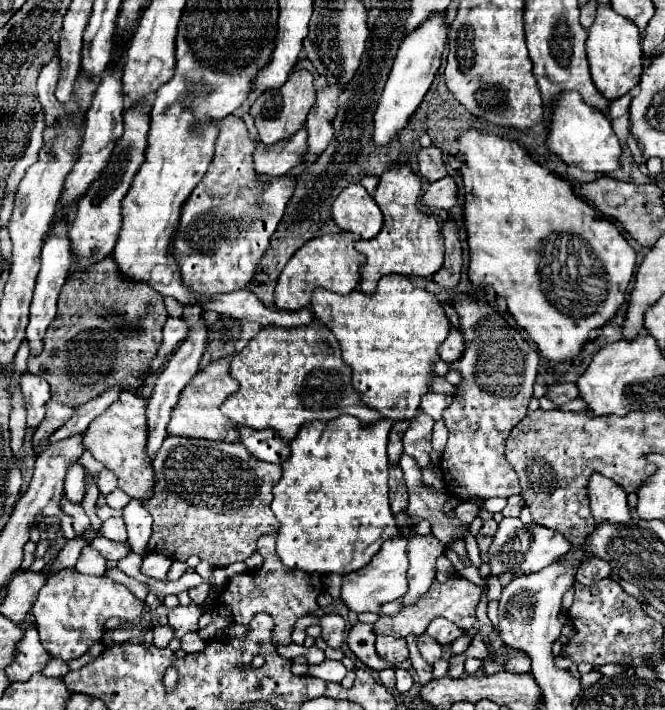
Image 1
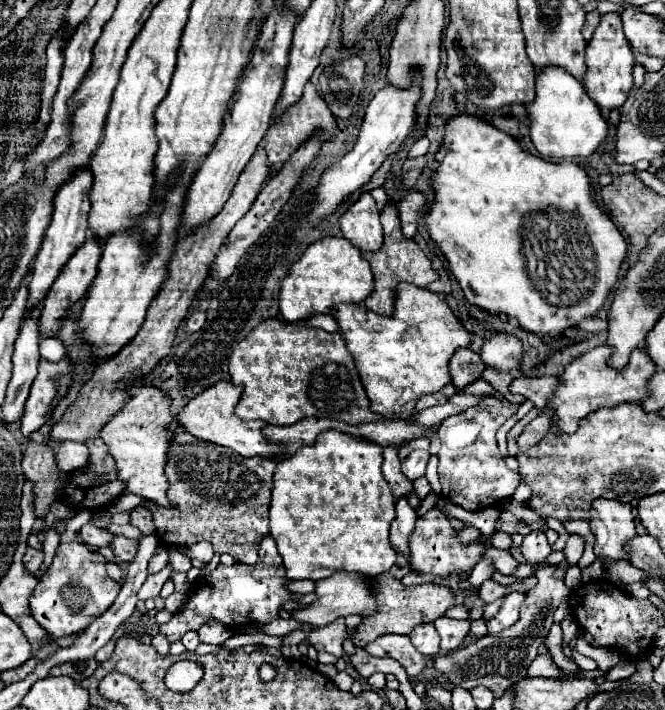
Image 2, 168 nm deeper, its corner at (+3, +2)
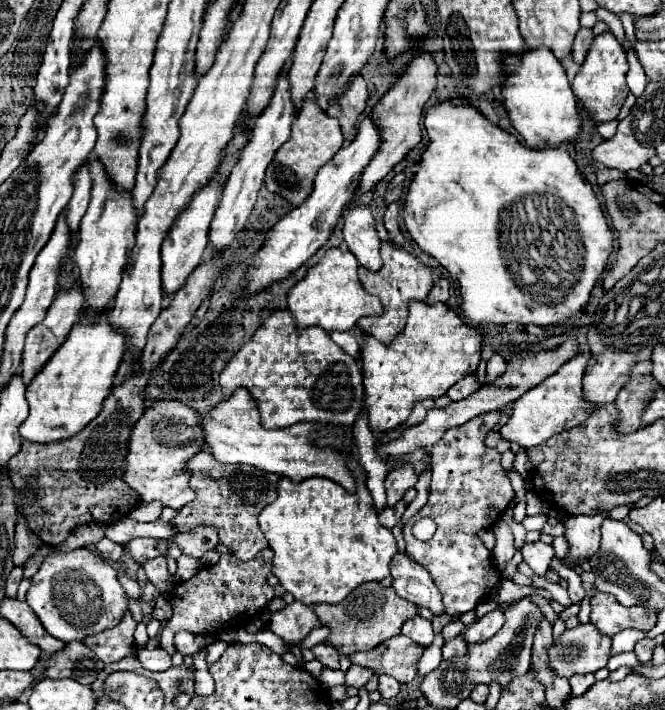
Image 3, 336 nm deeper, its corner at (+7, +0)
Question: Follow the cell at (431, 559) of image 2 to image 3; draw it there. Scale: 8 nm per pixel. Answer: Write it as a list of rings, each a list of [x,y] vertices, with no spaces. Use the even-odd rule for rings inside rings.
[[[488,412],[484,416],[478,416],[464,426],[450,428],[444,438],[430,448],[432,484],[428,502],[404,526],[408,556],[430,572],[450,616],[474,610],[478,602],[490,598],[490,594],[496,592],[502,580],[498,568],[492,564],[490,552],[476,536],[478,530],[496,524],[504,514],[502,510],[514,498],[510,478],[500,466],[500,452],[484,444],[486,434],[498,420],[500,412]],[[424,516],[436,522],[436,534],[428,542],[416,540],[412,533],[414,523]]]

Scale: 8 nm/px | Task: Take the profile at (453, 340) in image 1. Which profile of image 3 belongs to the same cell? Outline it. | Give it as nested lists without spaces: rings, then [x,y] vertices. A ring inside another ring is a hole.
[[[476,374],[466,376],[464,380],[460,380],[456,386],[452,386],[452,388],[448,390],[448,398],[450,398],[452,402],[458,402],[458,400],[464,400],[466,396],[474,394],[478,388],[480,388],[480,386],[478,386],[478,382],[476,382]]]

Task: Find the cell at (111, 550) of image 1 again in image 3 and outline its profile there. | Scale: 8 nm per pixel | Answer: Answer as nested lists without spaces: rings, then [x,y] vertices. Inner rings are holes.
[[[136,538],[136,540],[128,542],[124,548],[126,548],[126,552],[128,552],[138,564],[144,564],[144,562],[150,560],[150,558],[162,556],[162,552],[158,550],[158,542],[156,542],[154,538]]]

